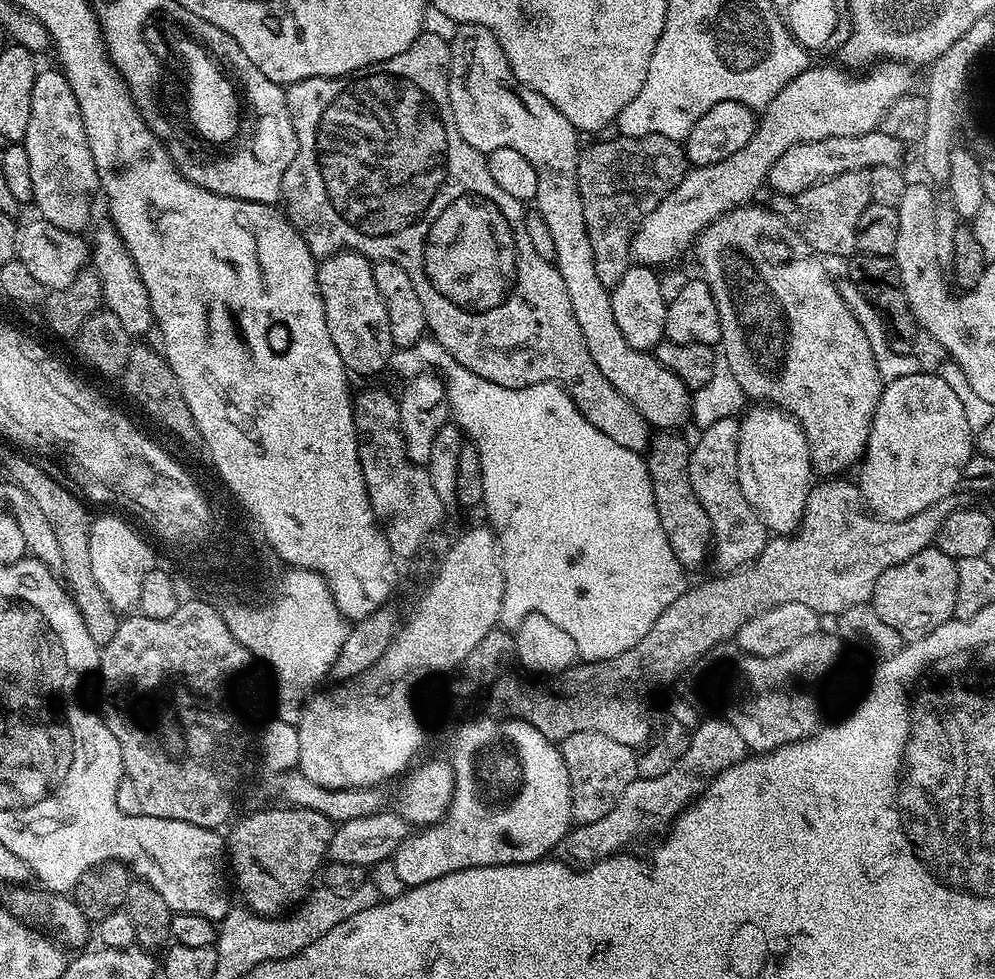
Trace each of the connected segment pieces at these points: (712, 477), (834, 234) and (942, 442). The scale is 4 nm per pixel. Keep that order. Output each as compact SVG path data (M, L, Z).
M735 415L718 418L718 422L700 432L701 436L696 444L694 440L688 454L688 477L692 492L712 523L714 560L716 556L716 564L720 567L717 569L728 574L756 560L770 539L768 529L760 523L750 502L746 502L746 494L742 494L742 486L738 482L739 433L740 421Z
M862 171L839 175L795 196L777 193L772 199L772 210L800 234L817 255L828 257L855 253L858 219L871 203L872 195L867 171Z
M927 370L898 378L883 385L880 401L874 410L868 446L860 468L858 492L871 515L881 520L910 518L926 506L934 506L942 498L953 495L961 487L960 479L966 462L974 455L974 433L966 422L965 411L957 395L946 386L943 378Z

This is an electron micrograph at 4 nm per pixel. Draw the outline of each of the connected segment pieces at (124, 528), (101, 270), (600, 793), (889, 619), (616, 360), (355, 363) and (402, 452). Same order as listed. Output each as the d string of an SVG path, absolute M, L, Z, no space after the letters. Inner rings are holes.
M100 516L90 523L90 568L94 570L94 580L106 594L106 598L116 607L117 613L128 614L139 605L142 594L142 578L154 566L152 560L152 548L127 524L124 520L119 520L116 516Z
M111 222L98 225L96 237L91 237L90 264L102 282L103 307L118 317L118 322L122 322L122 327L128 331L128 335L139 338L146 335L148 331L153 331L152 307L150 298L146 294L146 286L122 238L116 233L116 228Z
M582 730L578 734L570 734L570 738L559 741L558 747L562 754L562 762L566 762L568 767L572 818L577 825L595 822L604 814L609 814L621 797L622 790L625 790L630 782L637 780L634 749L622 742L614 742L614 738L606 738L606 734Z
M935 546L923 548L914 558L906 558L906 562L898 562L898 566L890 566L878 574L874 582L874 594L870 603L879 617L892 626L901 635L904 642L917 640L930 630L934 630L940 624L945 624L947 620L953 619L956 611L956 598L958 596L958 570L956 561L951 560L942 550Z
M461 24L457 27L454 38L450 43L452 57L450 58L450 70L448 71L448 89L450 90L450 110L454 114L454 126L458 126L458 134L462 134L462 138L466 138L466 142L470 142L470 146L474 146L478 151L487 154L503 148L518 150L518 154L526 154L526 162L530 162L530 166L534 166L534 174L538 174L538 190L536 191L534 207L540 211L540 216L544 219L544 228L548 231L549 238L552 239L552 252L556 255L554 263L558 274L562 274L562 286L566 286L566 294L570 294L570 306L574 310L574 318L578 318L578 326L582 329L582 338L586 338L586 350L590 350L590 358L594 358L594 366L598 366L598 370L602 370L606 382L610 382L610 386L614 386L614 390L618 390L618 394L622 394L622 398L626 398L626 402L630 402L635 406L638 414L642 414L642 418L646 418L653 429L676 430L681 427L679 424L686 422L688 424L692 410L692 398L689 388L682 382L682 378L678 378L678 374L674 374L666 366L662 366L662 362L658 362L651 351L640 352L637 348L632 348L630 342L626 342L626 338L622 338L622 330L618 330L618 321L614 319L611 291L606 286L602 286L602 282L598 282L598 270L594 270L594 249L590 246L590 234L586 234L586 218L582 214L582 198L580 197L578 178L576 177L582 144L576 141L578 133L575 126L558 110L554 110L554 106L550 102L546 102L546 98L542 98L542 94L538 94L534 90L530 90L525 84L518 82L518 78L512 73L512 67L502 50L502 46L498 46L498 38L494 38L494 34L486 26Z
M335 252L319 261L316 277L326 314L330 338L349 373L372 376L389 367L394 351L390 338L390 318L382 306L382 294L374 286L373 261L357 252Z
M368 390L353 401L353 416L355 418L356 435L359 442L359 464L362 466L363 480L367 486L367 496L370 498L372 512L382 525L382 534L388 543L389 551L395 556L411 559L420 550L422 542L432 531L441 527L440 522L446 512L430 476L423 465L415 464L407 456L403 434L399 424L399 401L384 390Z

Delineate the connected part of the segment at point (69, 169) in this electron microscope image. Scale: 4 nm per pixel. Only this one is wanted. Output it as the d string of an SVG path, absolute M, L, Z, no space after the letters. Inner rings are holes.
M55 67L37 71L34 78L34 94L30 94L30 123L26 125L26 134L22 141L26 154L30 157L30 182L34 182L34 208L39 215L54 226L64 228L67 232L80 232L92 216L92 195L100 188L100 179L94 166L91 144L88 141L86 126L82 120L82 110L70 82L63 72Z

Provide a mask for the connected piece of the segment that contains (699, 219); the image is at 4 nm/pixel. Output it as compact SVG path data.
M886 60L877 63L875 66L867 69L868 76L864 74L853 74L843 67L836 68L816 68L810 66L798 78L794 78L759 113L756 132L738 150L738 154L730 154L722 162L714 162L710 166L701 168L692 166L685 171L682 182L662 202L649 216L636 226L635 232L632 233L632 250L631 259L640 266L668 266L676 260L684 251L691 249L695 245L696 238L706 226L710 226L718 218L722 218L727 212L733 212L736 208L742 208L753 203L756 191L765 187L768 179L770 166L790 150L790 146L798 146L802 142L818 142L822 138L846 138L847 136L857 136L867 132L877 131L881 127L884 116L890 110L894 102L910 92L913 87L912 72L909 65L899 60Z

